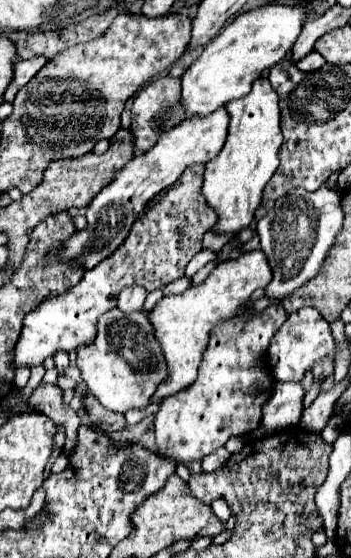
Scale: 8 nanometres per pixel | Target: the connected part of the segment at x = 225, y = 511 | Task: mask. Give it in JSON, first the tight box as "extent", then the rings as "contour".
{"extent":[212,497,232,521],"contour":[[[218,497],[218,499],[212,503],[212,509],[214,509],[214,513],[218,515],[218,519],[222,519],[222,521],[228,521],[228,517],[232,515],[230,505],[224,501],[224,497]]]}

